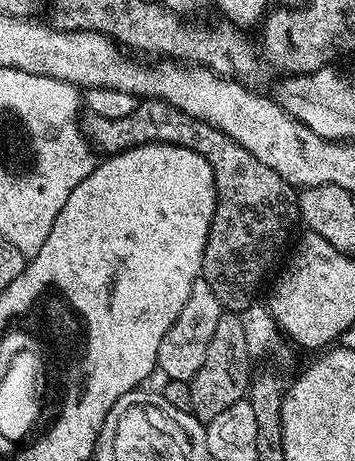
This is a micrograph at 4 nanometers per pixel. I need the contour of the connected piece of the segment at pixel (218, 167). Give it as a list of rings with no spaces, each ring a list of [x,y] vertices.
[[[143,98],[138,106],[126,118],[120,120],[108,120],[105,116],[96,116],[87,113],[81,119],[82,133],[86,141],[95,151],[103,150],[106,156],[112,154],[125,154],[127,150],[137,146],[183,146],[192,154],[204,156],[204,160],[212,168],[214,173],[214,218],[208,227],[208,237],[204,256],[200,260],[201,277],[212,284],[212,292],[220,300],[220,304],[227,311],[242,312],[247,307],[255,305],[258,289],[266,278],[266,273],[274,266],[286,237],[294,230],[294,225],[299,225],[298,196],[299,191],[289,186],[268,164],[260,164],[248,148],[236,144],[232,136],[220,132],[220,128],[212,128],[212,124],[204,124],[204,120],[196,120],[188,116],[188,112],[182,112],[172,104],[168,104],[162,98]]]

